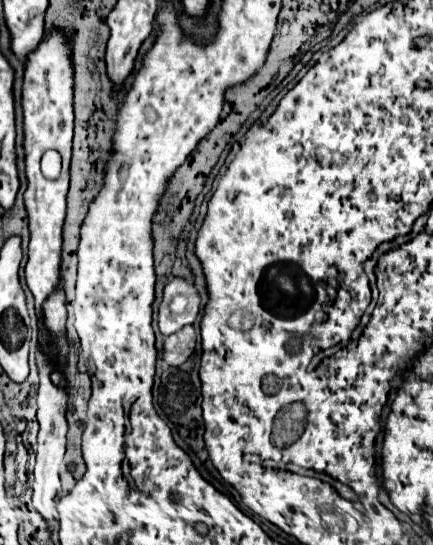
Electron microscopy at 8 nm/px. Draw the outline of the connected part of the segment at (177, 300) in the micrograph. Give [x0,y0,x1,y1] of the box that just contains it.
[157,278,199,336]

